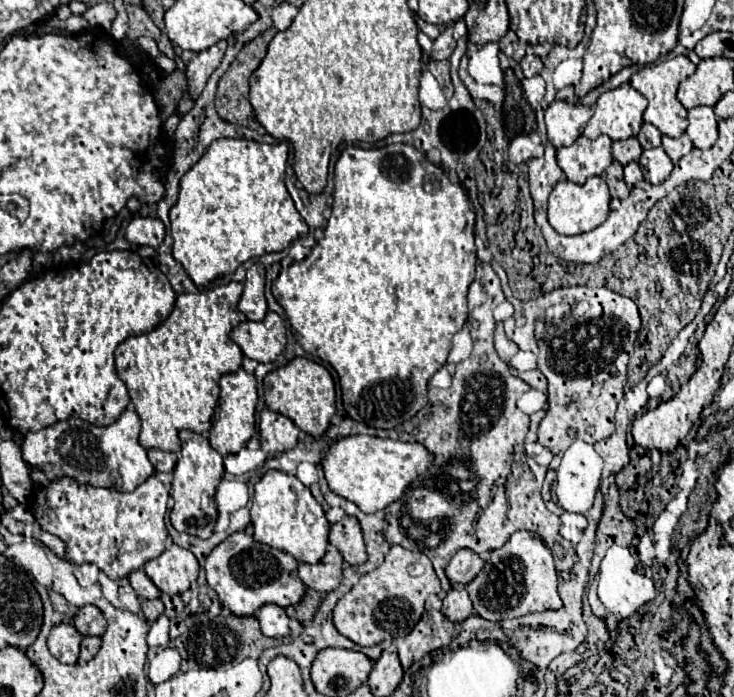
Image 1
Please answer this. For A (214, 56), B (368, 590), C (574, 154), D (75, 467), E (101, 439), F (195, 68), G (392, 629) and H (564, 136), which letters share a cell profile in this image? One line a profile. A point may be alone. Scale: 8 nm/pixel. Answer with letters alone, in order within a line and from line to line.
A F
B G
C
D E
H

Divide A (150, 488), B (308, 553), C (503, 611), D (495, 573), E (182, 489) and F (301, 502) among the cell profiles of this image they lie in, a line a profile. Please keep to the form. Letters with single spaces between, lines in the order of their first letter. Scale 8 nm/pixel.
A
B F
C D
E

